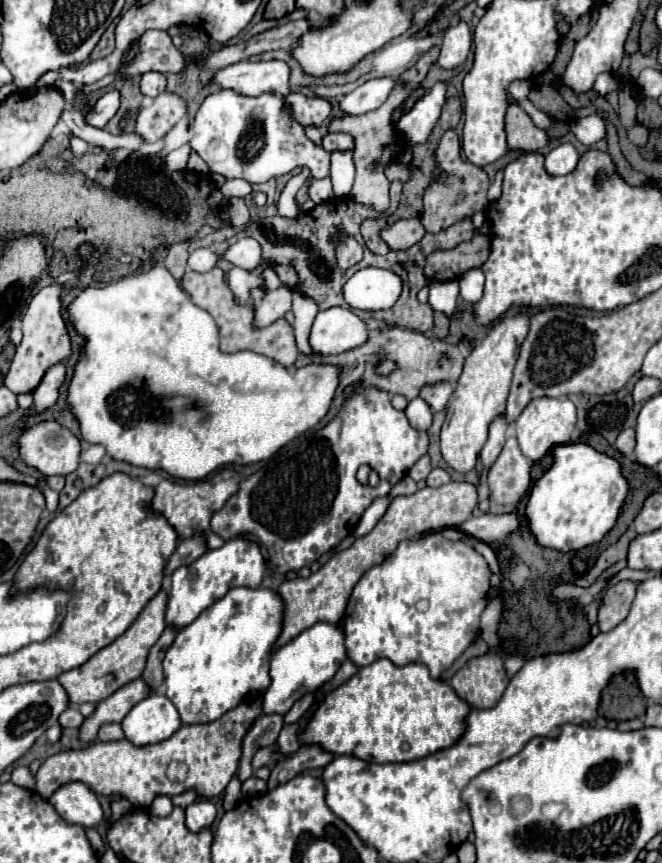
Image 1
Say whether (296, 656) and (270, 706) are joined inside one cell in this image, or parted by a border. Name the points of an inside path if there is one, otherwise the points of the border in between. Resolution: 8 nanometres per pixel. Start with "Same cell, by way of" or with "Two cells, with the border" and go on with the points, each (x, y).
Same cell, by way of (277, 695)

